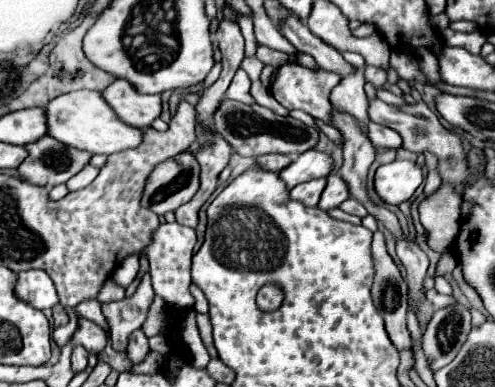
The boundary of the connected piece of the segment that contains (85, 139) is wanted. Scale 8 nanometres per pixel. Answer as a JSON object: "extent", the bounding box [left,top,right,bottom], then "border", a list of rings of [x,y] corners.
{"extent":[43,90,141,156],"border":[[[77,90],[61,94],[53,98],[43,110],[47,120],[47,134],[59,140],[61,144],[83,152],[109,156],[127,148],[135,148],[141,142],[141,128],[121,124],[117,116],[109,112],[109,106],[101,100],[101,94],[93,90]]]}

